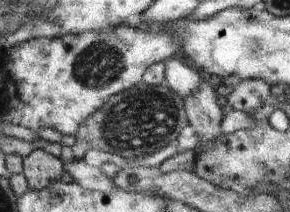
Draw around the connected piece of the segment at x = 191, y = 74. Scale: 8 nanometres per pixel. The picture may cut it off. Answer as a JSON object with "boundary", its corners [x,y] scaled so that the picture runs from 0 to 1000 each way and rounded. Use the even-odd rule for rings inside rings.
{"boundary":[[[583,274],[569,292],[569,401],[600,425],[631,467],[648,458],[697,396],[697,354],[662,302],[645,311],[631,278]]]}

